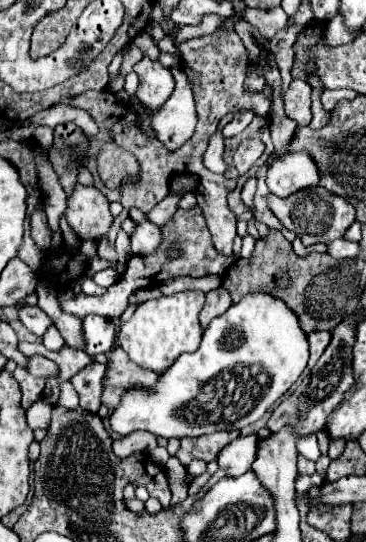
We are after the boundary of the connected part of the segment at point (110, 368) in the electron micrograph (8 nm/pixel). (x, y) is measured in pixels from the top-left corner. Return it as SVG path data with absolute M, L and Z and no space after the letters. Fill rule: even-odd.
M115 348L109 354L107 366L105 366L105 376L103 376L103 396L101 396L101 404L105 408L115 410L123 390L127 386L133 384L141 384L141 386L153 386L153 382L157 382L157 374L149 372L149 370L141 370L135 366L135 362L131 362L127 358L127 354L121 348Z

